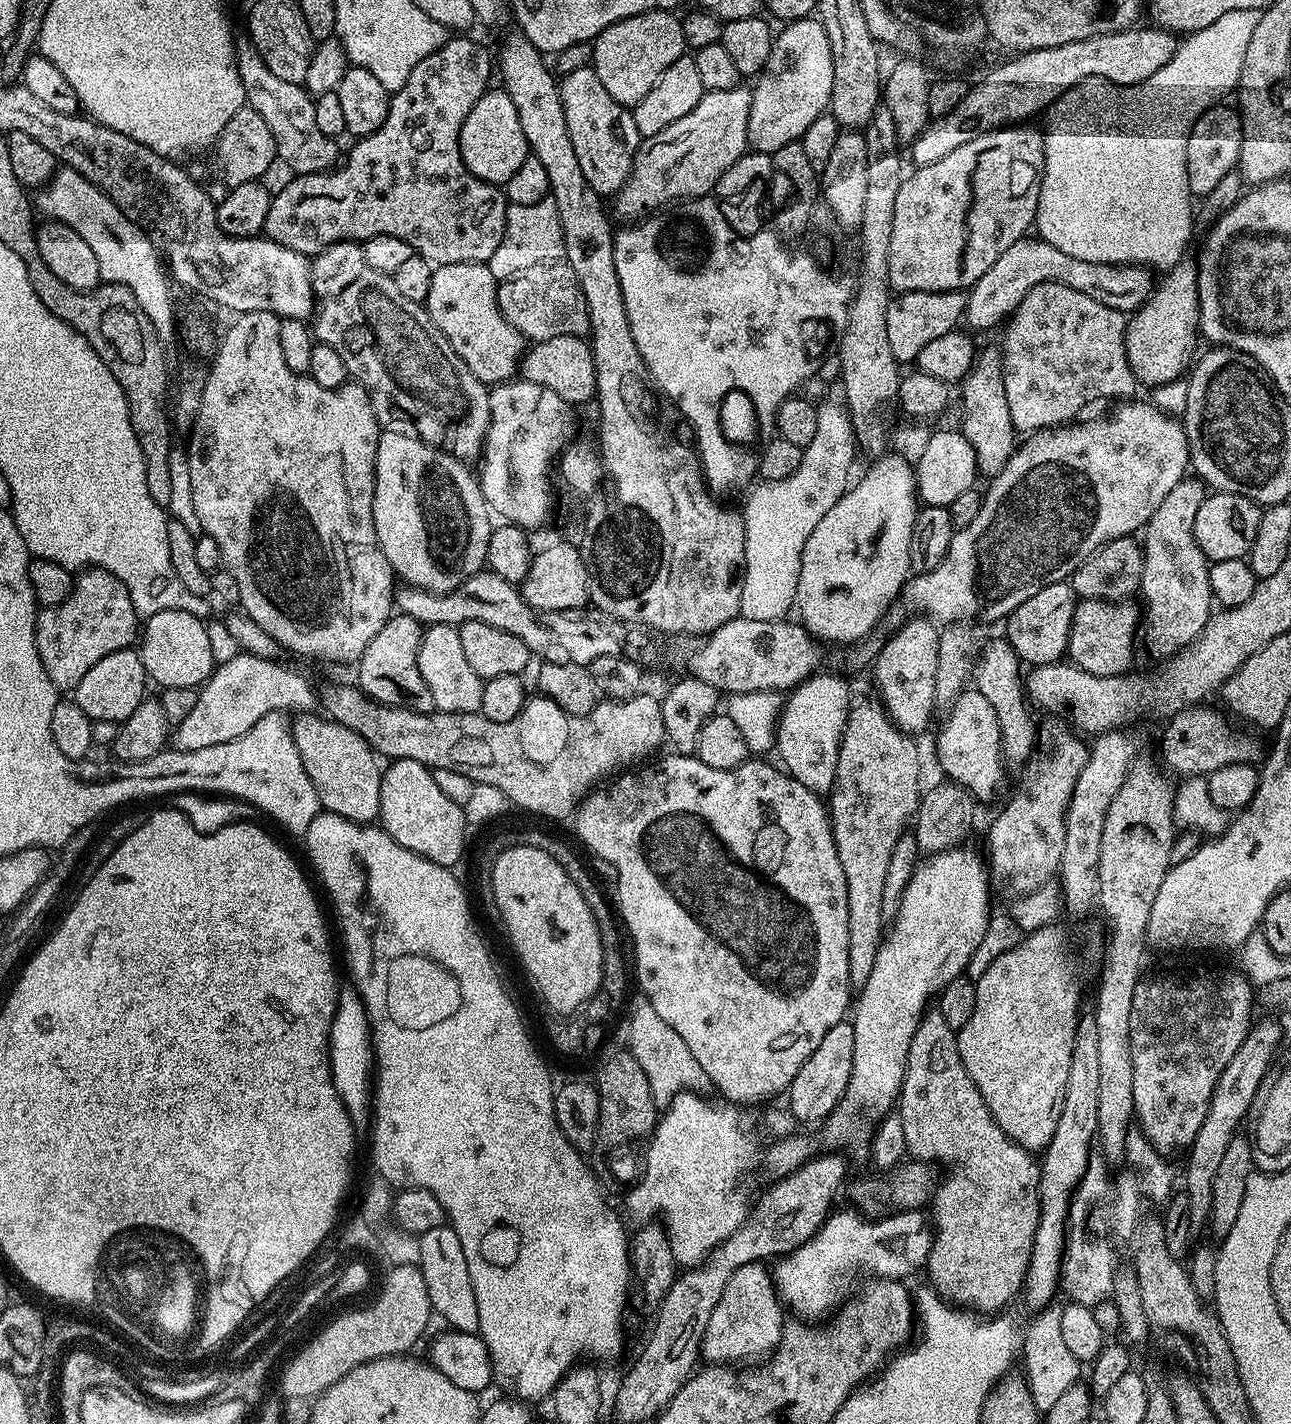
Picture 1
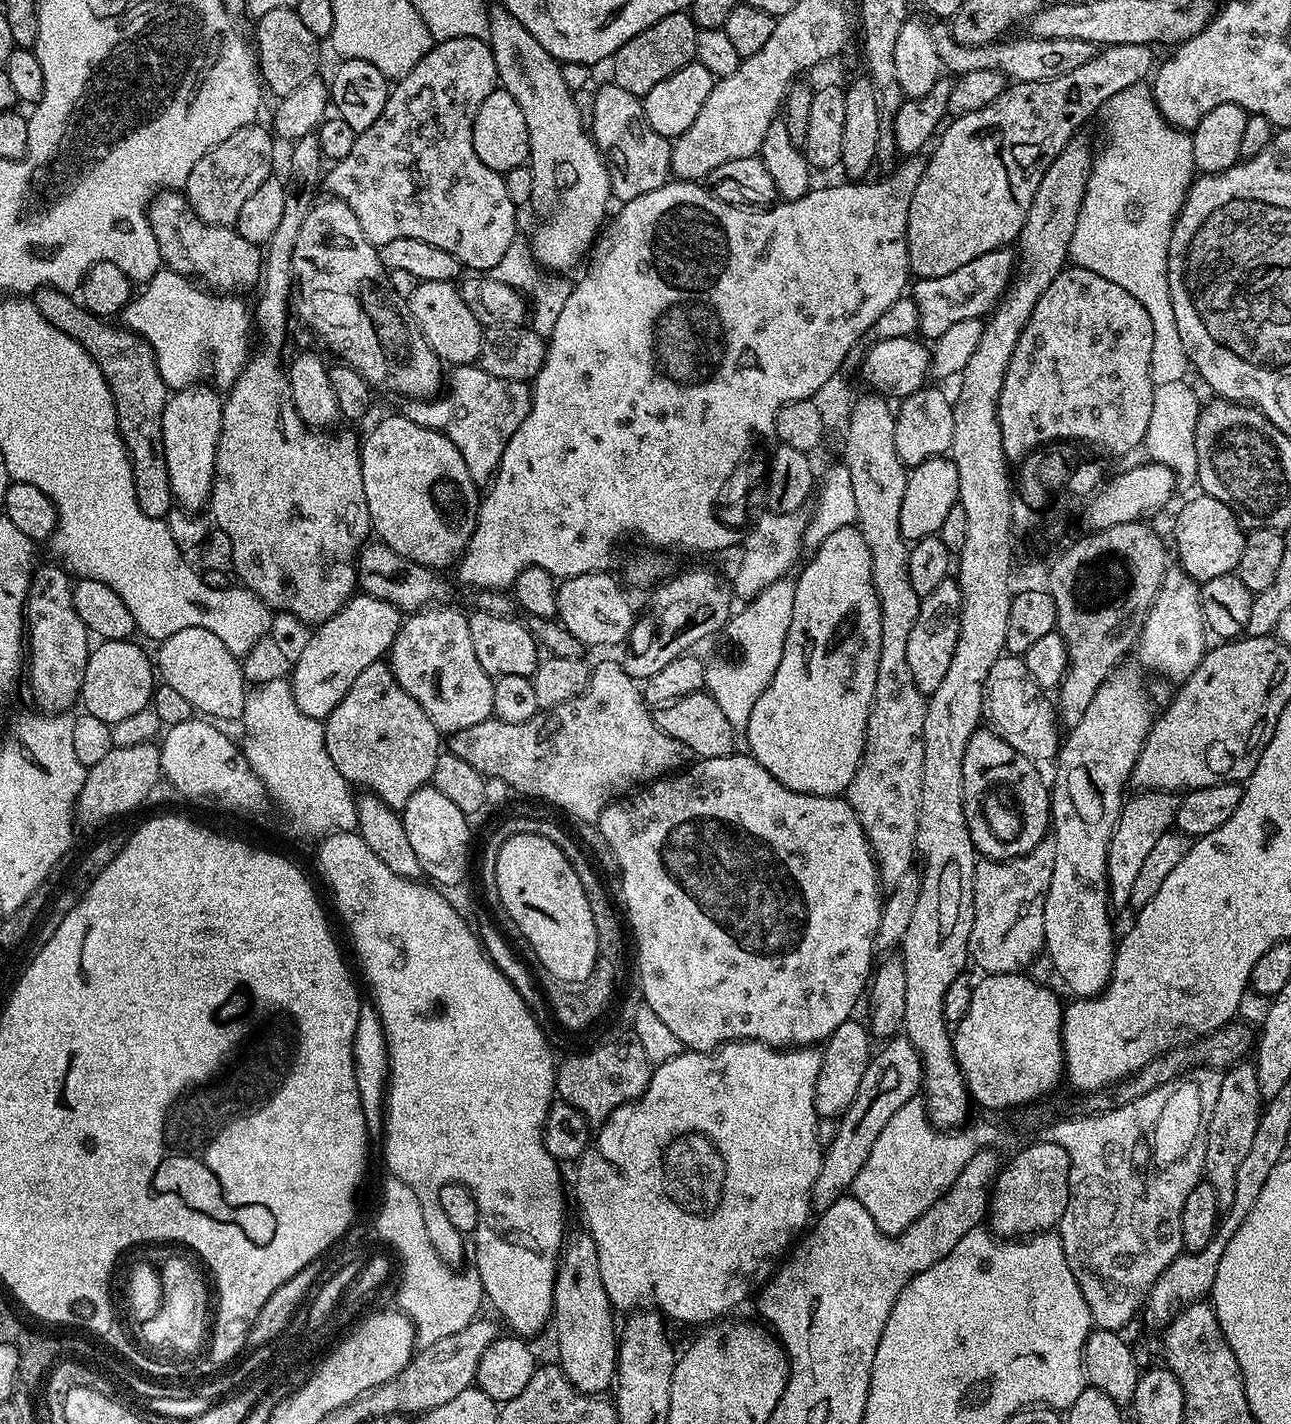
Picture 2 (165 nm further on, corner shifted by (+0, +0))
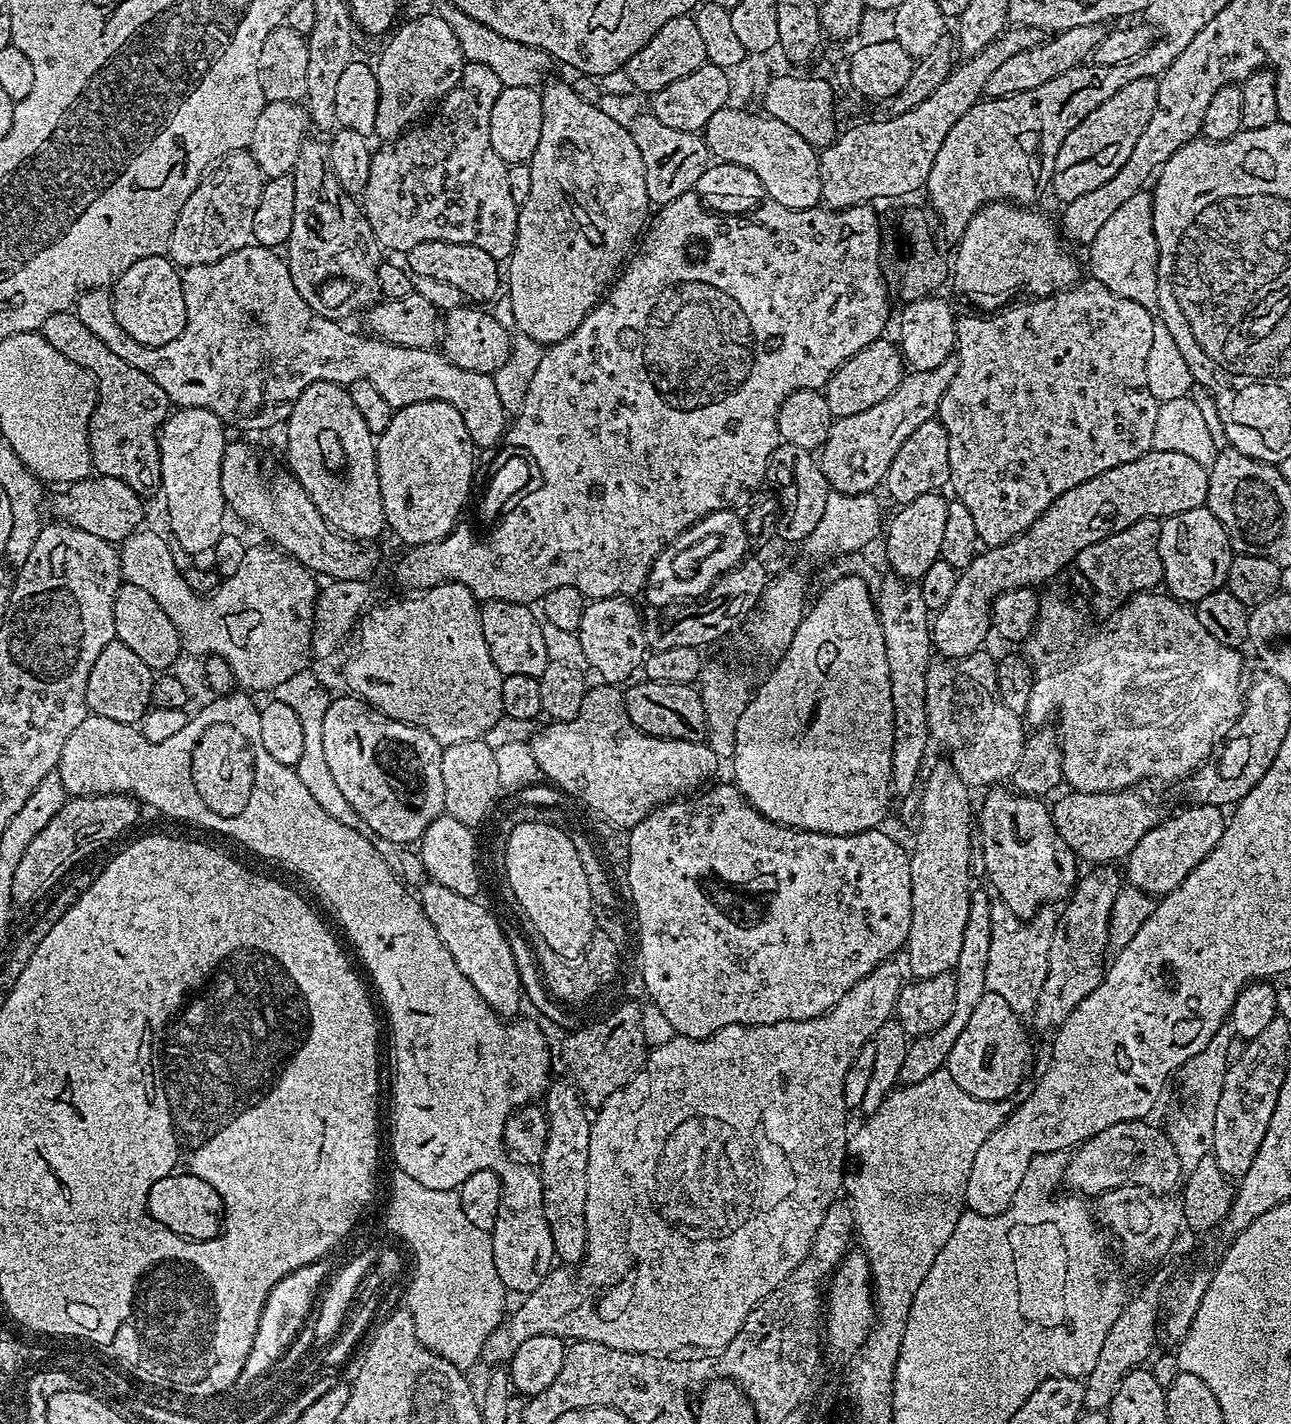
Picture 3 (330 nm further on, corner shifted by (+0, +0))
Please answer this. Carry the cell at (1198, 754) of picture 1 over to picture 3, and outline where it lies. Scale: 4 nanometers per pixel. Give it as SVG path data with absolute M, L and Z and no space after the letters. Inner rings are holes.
M1111 863L1089 867L1089 872L1077 879L1070 899L1063 905L1064 912L1062 908L1057 915L1054 934L1050 938L1050 954L1046 958L1046 982L1042 982L1038 1002L1030 1013L1033 1029L1036 1027L1040 1032L1055 1033L1062 1022L1070 1018L1074 1006L1078 1006L1078 1002L1082 1002L1090 990L1098 990L1102 982L1106 957L1110 952L1108 935L1111 911L1122 887L1121 873L1119 876L1113 868Z

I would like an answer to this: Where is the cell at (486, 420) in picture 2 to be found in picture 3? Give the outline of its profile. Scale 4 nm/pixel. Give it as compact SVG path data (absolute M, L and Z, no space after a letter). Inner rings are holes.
M255 242L247 244L245 248L234 254L226 254L226 258L218 258L218 262L183 269L180 281L182 282L182 294L186 294L186 326L178 339L166 346L151 348L142 342L134 342L134 338L130 338L130 334L126 334L126 330L122 330L122 326L118 326L118 318L114 318L109 293L103 288L94 288L91 292L83 293L74 305L76 316L87 326L90 334L94 334L94 338L106 342L106 346L110 346L110 350L114 350L114 354L118 354L118 358L130 362L130 366L138 366L138 370L142 370L142 374L150 374L150 378L154 378L154 382L158 382L158 386L162 386L162 390L166 390L169 401L177 409L205 408L216 414L229 429L241 428L244 432L264 432L267 428L274 427L275 424L283 425L287 421L289 414L294 410L294 402L298 402L298 394L302 394L302 390L306 390L306 386L310 386L314 382L334 382L346 386L350 382L365 380L372 383L382 393L382 398L386 398L386 402L390 402L390 406L394 410L405 408L414 402L426 402L427 400L450 402L450 406L454 406L454 410L458 410L458 414L462 414L462 422L466 422L466 430L470 430L470 438L477 449L492 448L499 440L505 439L506 429L510 424L510 414L502 406L502 398L498 398L498 386L494 386L489 373L462 370L462 366L454 366L454 362L450 362L440 350L404 348L400 344L387 344L379 338L369 338L367 335L364 335L365 337L359 336L358 333L343 328L343 323L328 320L324 316L317 316L316 311L298 294L298 290L294 286L294 278L290 278L287 259L275 248L264 248Z

